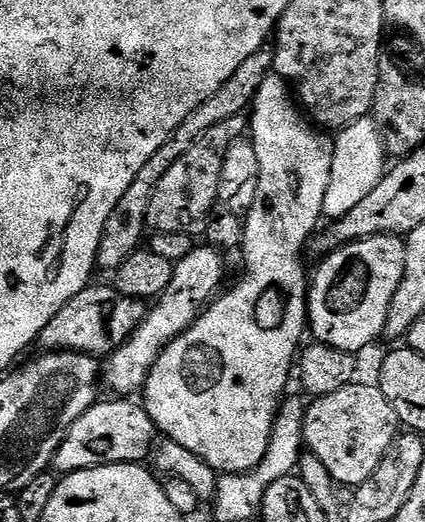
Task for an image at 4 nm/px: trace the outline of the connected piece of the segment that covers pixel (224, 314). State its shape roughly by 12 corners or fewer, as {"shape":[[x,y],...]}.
{"shape":[[268,75],[256,263],[160,354],[142,405],[217,473],[266,457],[309,330],[333,148]]}

